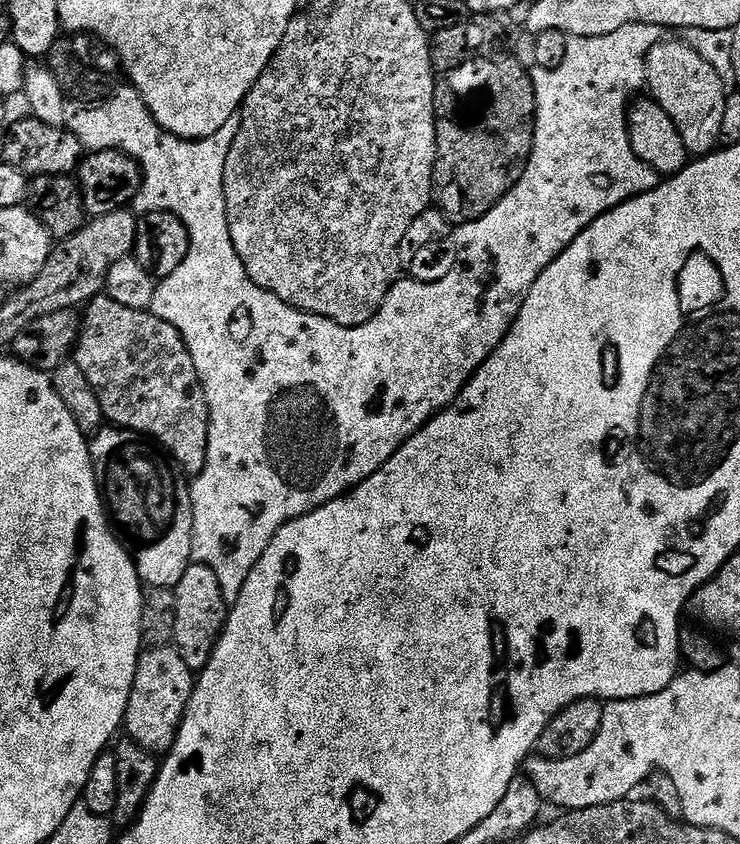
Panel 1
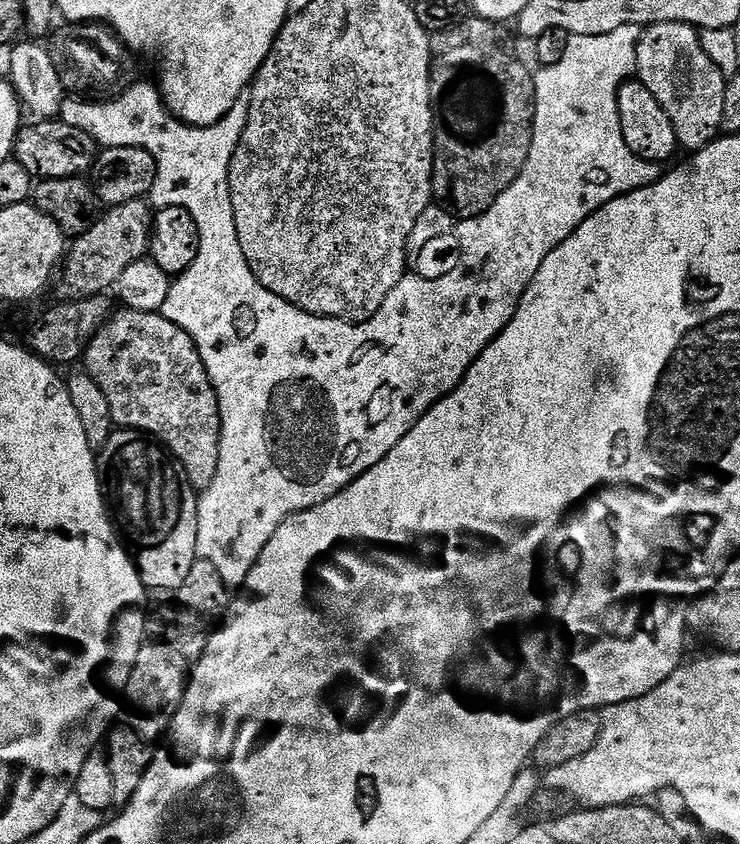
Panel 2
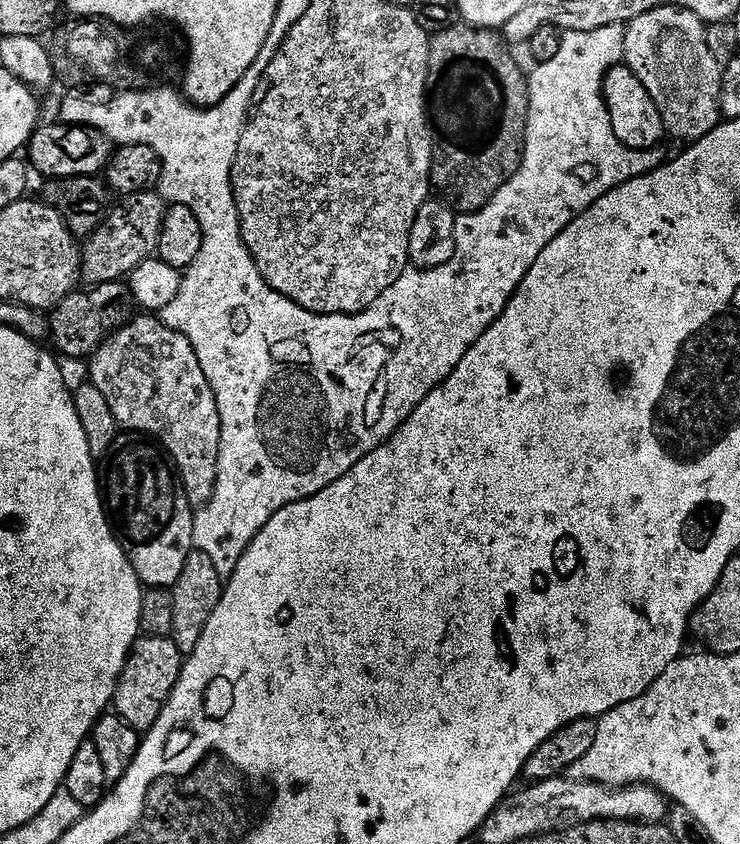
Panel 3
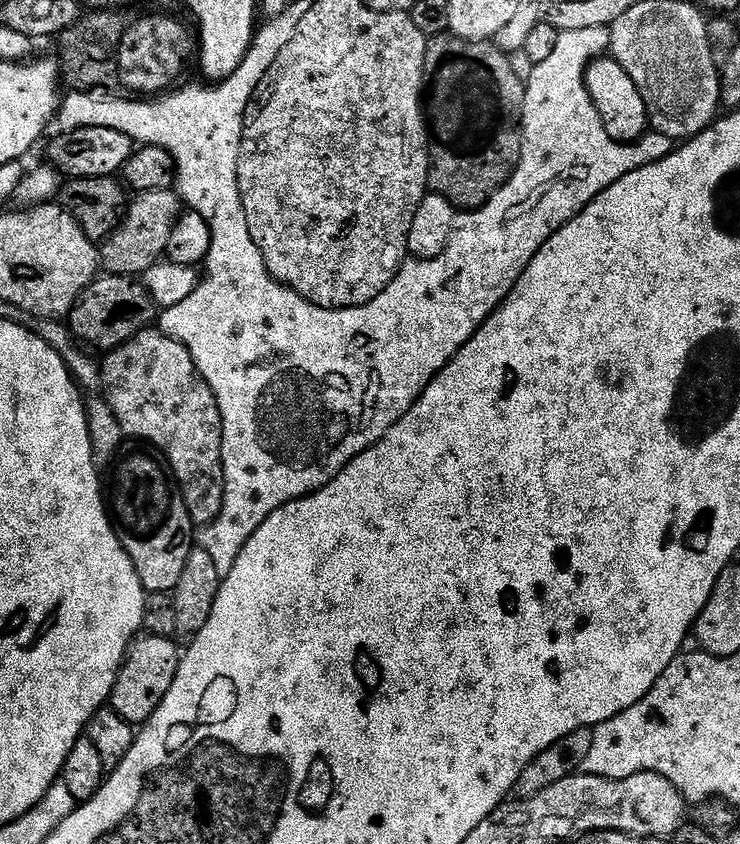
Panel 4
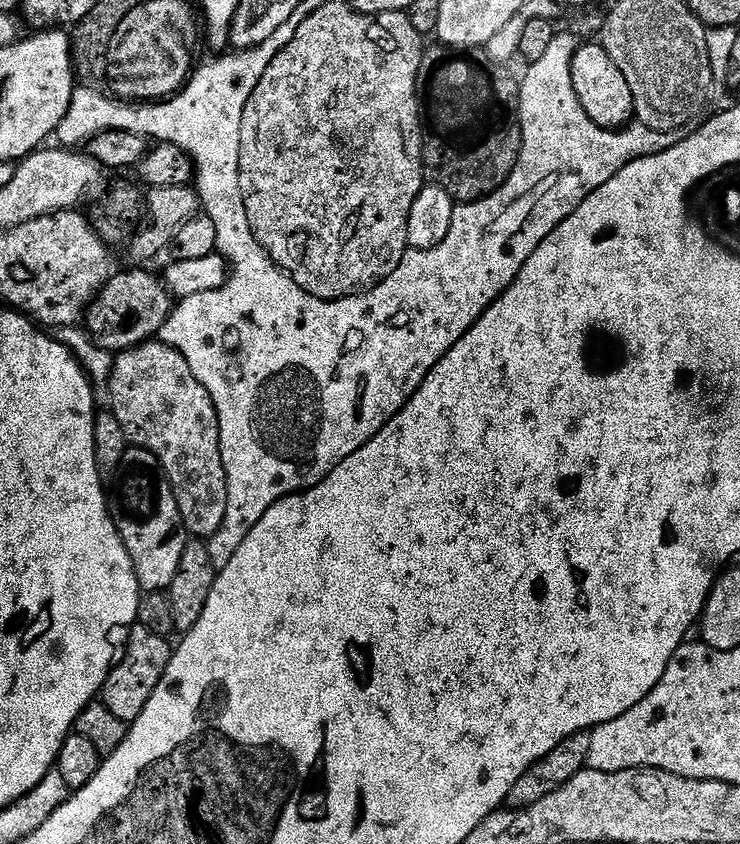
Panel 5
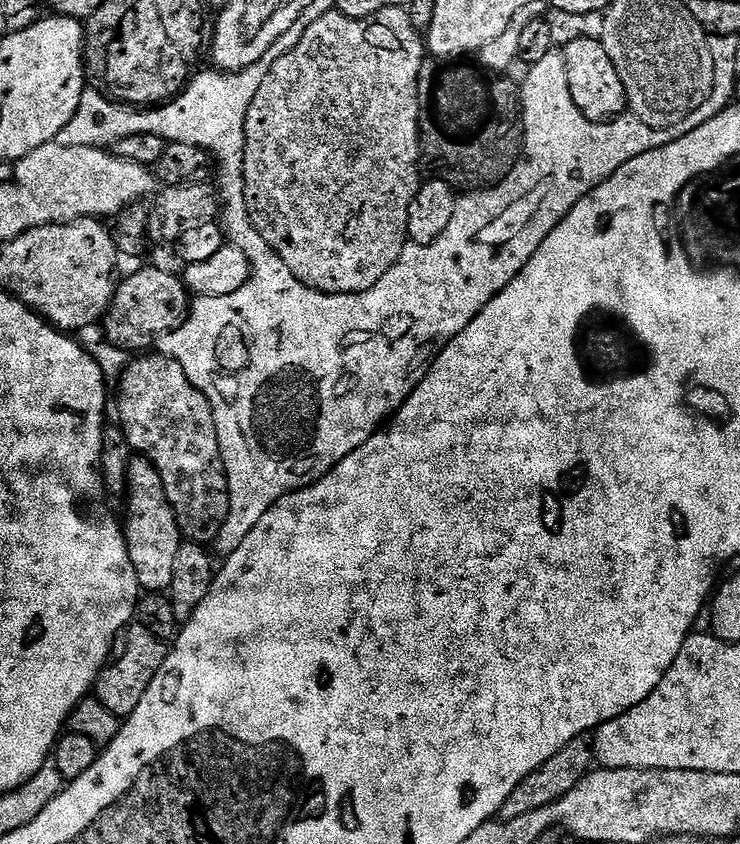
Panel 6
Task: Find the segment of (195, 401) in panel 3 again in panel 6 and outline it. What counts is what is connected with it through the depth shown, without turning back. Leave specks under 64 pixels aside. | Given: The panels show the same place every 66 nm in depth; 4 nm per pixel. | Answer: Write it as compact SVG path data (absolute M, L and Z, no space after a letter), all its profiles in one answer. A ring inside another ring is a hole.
M152 354L137 355L120 376L119 423L123 425L124 436L133 453L145 456L158 470L164 483L166 498L176 515L181 537L193 544L215 545L218 530L222 530L226 514L230 514L230 490L220 457L214 410L206 394L192 385L190 378L186 378L186 370L182 370L182 366L174 362L174 358L159 354L148 355Z

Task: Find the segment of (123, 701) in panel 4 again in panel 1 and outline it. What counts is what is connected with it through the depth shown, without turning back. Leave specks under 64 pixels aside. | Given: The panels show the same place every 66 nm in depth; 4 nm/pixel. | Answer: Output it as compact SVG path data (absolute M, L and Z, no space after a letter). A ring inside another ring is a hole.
M175 646L149 647L141 651L122 725L127 739L138 742L138 746L150 753L167 754L176 741L180 723L192 697L193 687L194 669L186 666L182 654Z

